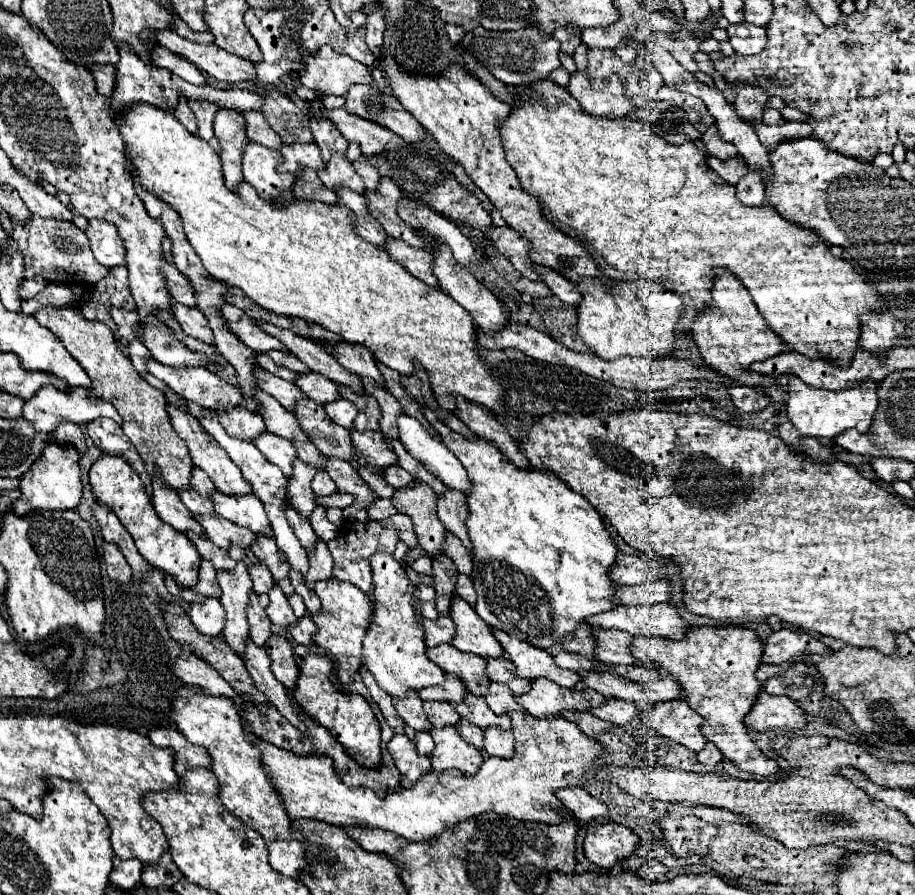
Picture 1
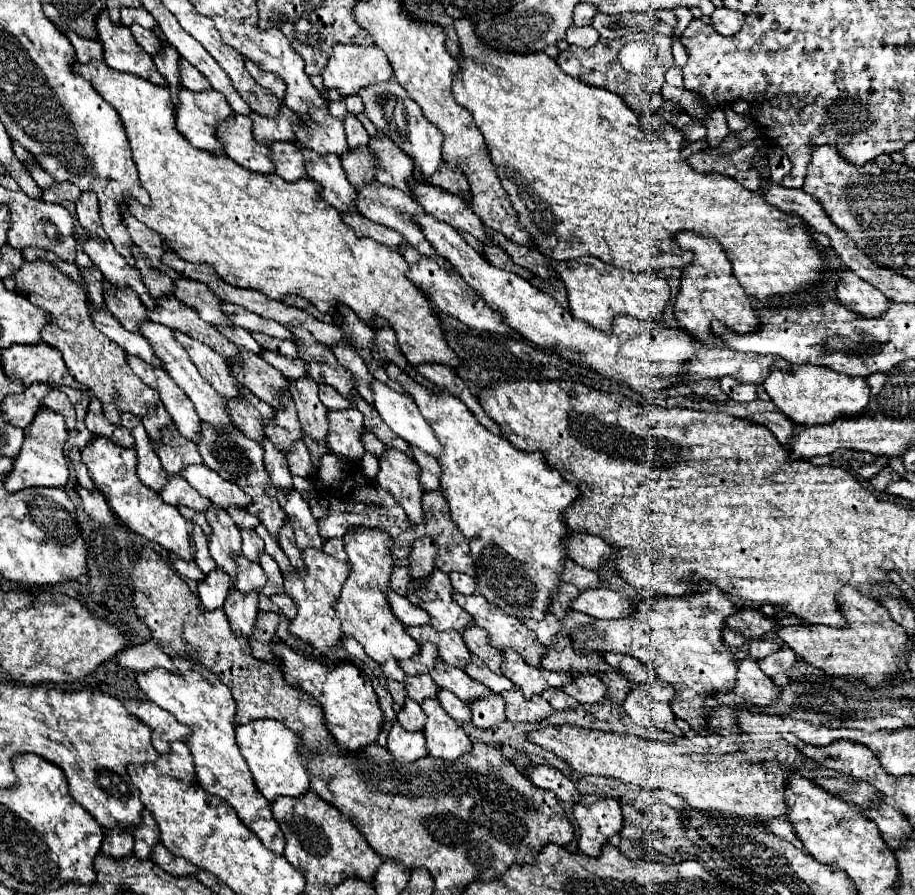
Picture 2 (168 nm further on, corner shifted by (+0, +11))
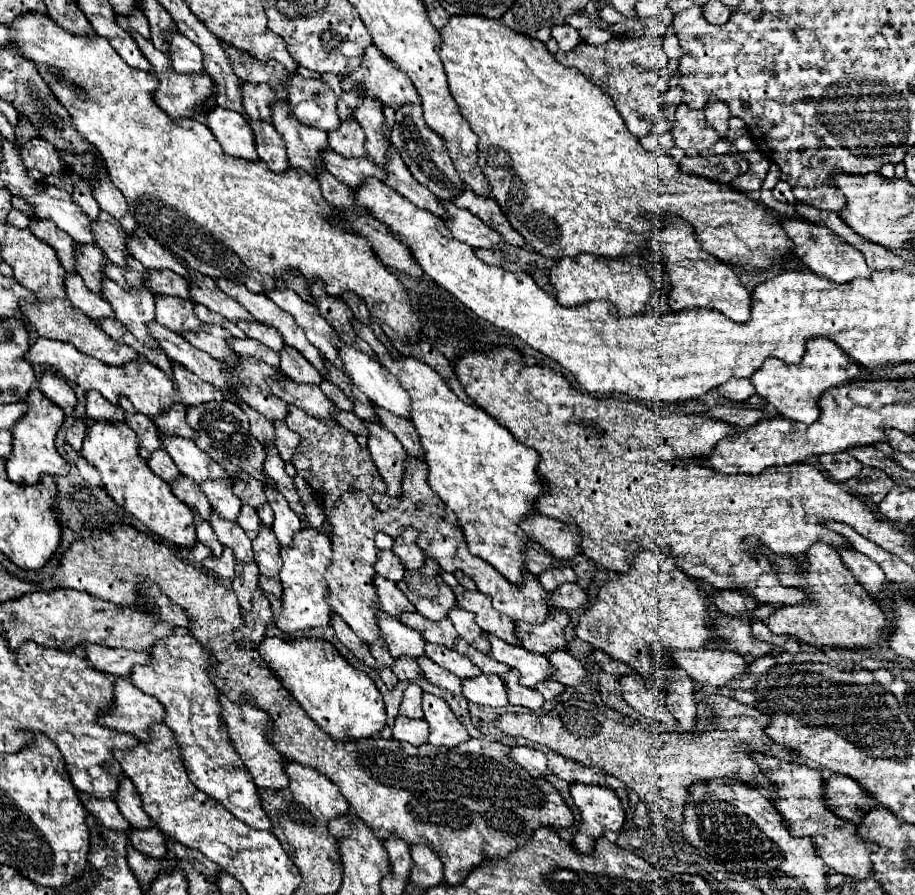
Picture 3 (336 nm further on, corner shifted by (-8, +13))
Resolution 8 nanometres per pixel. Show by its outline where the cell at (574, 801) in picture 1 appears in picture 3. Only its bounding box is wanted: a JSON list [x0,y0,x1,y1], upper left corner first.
[510,745,548,777]

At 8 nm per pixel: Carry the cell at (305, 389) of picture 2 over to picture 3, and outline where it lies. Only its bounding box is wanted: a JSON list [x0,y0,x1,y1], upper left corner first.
[280,345,322,385]

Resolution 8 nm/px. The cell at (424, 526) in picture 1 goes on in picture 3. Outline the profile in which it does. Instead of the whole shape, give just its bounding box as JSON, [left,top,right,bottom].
[364,421,406,497]

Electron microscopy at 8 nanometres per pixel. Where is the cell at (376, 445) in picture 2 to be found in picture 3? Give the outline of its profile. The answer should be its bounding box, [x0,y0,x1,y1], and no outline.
[336,411,366,435]

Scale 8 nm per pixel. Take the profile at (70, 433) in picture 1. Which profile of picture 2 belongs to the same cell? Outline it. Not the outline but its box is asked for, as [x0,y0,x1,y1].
[44,391,76,429]

